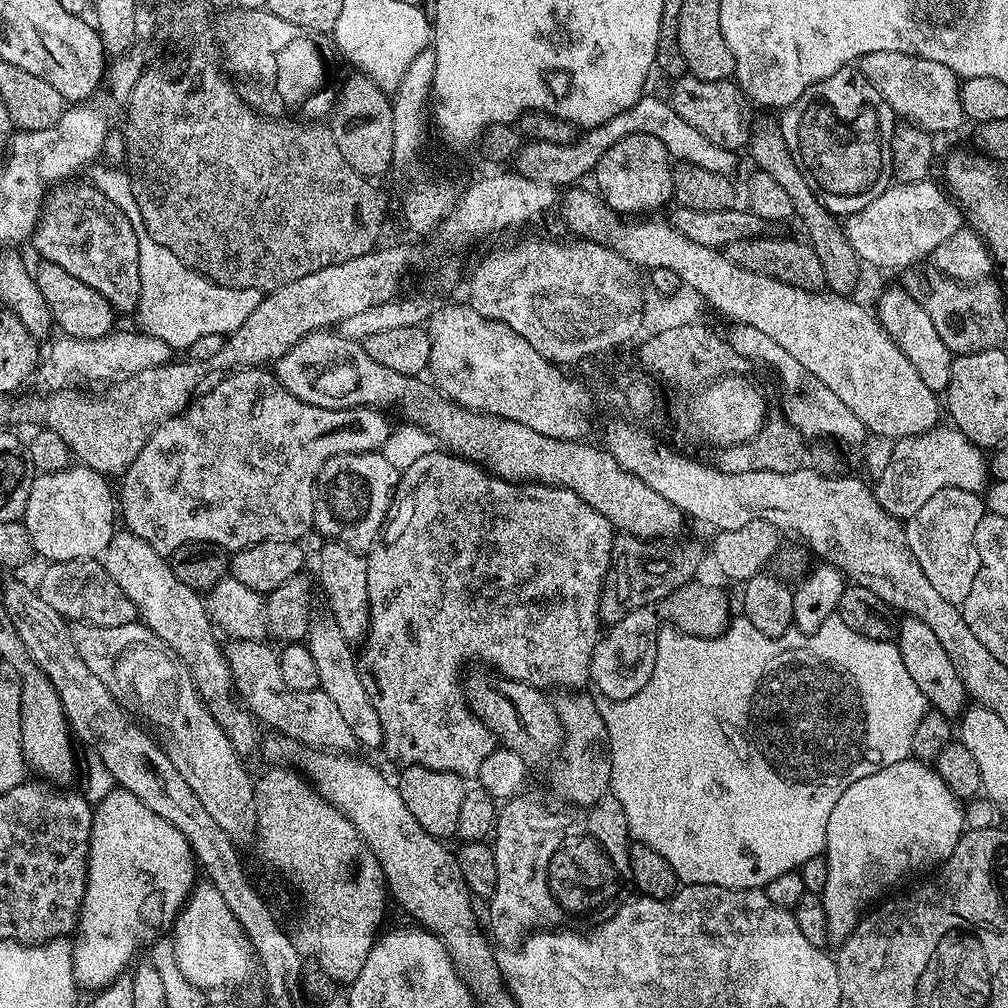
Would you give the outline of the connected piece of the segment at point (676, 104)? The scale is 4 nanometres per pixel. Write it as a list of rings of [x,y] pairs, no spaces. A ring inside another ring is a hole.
[[[683,74],[672,84],[670,103],[672,109],[685,122],[690,122],[710,142],[723,148],[740,150],[750,139],[748,112],[744,109],[746,97],[732,80],[700,80],[694,75]]]

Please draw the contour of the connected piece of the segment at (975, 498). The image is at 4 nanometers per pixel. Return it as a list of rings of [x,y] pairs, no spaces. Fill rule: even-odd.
[[[962,489],[938,490],[928,502],[903,525],[904,540],[914,554],[922,574],[930,578],[930,586],[946,598],[946,602],[963,605],[978,570],[976,527],[986,514],[983,499],[977,493]]]

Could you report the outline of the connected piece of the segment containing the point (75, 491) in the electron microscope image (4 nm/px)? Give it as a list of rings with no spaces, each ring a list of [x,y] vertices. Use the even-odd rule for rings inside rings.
[[[69,466],[62,469],[60,472],[46,472],[35,477],[36,481],[27,485],[28,496],[24,499],[24,511],[22,513],[22,523],[24,530],[28,535],[28,543],[31,551],[36,552],[40,556],[45,556],[45,561],[55,562],[57,560],[86,560],[95,557],[97,554],[103,553],[107,548],[108,542],[114,535],[114,528],[112,528],[112,508],[114,512],[114,500],[108,497],[108,488],[105,477],[98,472],[91,472],[89,468],[83,466]]]

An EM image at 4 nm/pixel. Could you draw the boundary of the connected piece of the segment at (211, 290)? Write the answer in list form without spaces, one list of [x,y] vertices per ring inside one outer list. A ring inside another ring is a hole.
[[[99,164],[91,165],[88,170],[94,184],[93,189],[119,206],[127,220],[133,223],[138,240],[140,298],[134,318],[140,324],[139,329],[164,341],[172,350],[186,348],[210,336],[229,336],[240,329],[264,294],[253,288],[228,288],[214,284],[188,268],[166,247],[154,242],[140,222],[141,212],[138,210],[137,199],[134,198],[132,180],[127,169]]]

